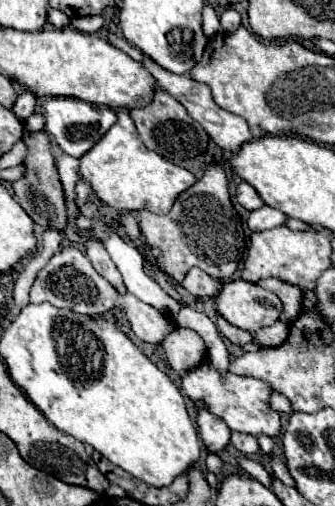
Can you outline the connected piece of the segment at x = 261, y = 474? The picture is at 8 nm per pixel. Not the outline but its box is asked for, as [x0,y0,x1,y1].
[237,457,271,487]

